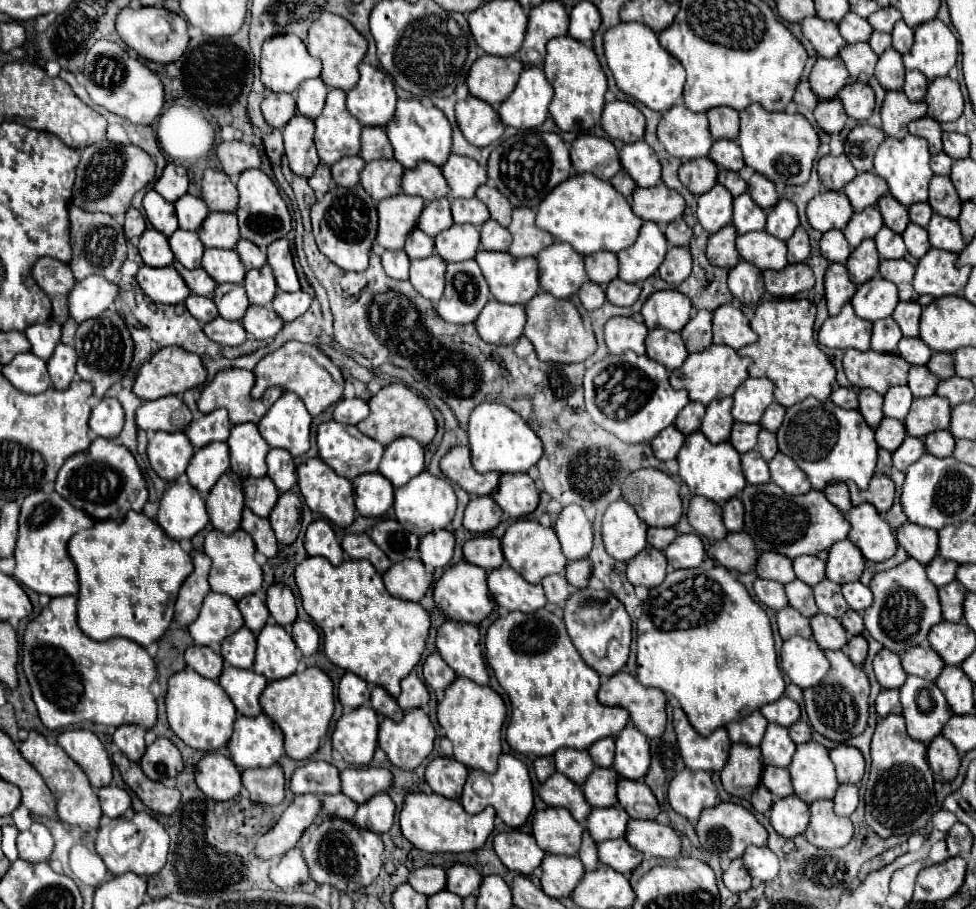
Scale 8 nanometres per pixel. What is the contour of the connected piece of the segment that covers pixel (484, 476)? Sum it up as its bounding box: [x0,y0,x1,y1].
[440,447,500,495]

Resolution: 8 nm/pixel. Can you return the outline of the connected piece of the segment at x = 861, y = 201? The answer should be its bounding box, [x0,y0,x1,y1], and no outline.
[844,171,888,211]

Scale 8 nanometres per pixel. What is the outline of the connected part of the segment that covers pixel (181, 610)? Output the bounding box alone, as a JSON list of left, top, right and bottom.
[176,551,210,627]

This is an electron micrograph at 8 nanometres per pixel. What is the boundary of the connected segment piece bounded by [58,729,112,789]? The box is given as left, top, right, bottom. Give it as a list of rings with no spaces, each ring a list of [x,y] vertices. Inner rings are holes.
[[[68,729],[58,735],[58,745],[82,767],[94,789],[112,781],[112,763],[100,739],[88,729]]]

